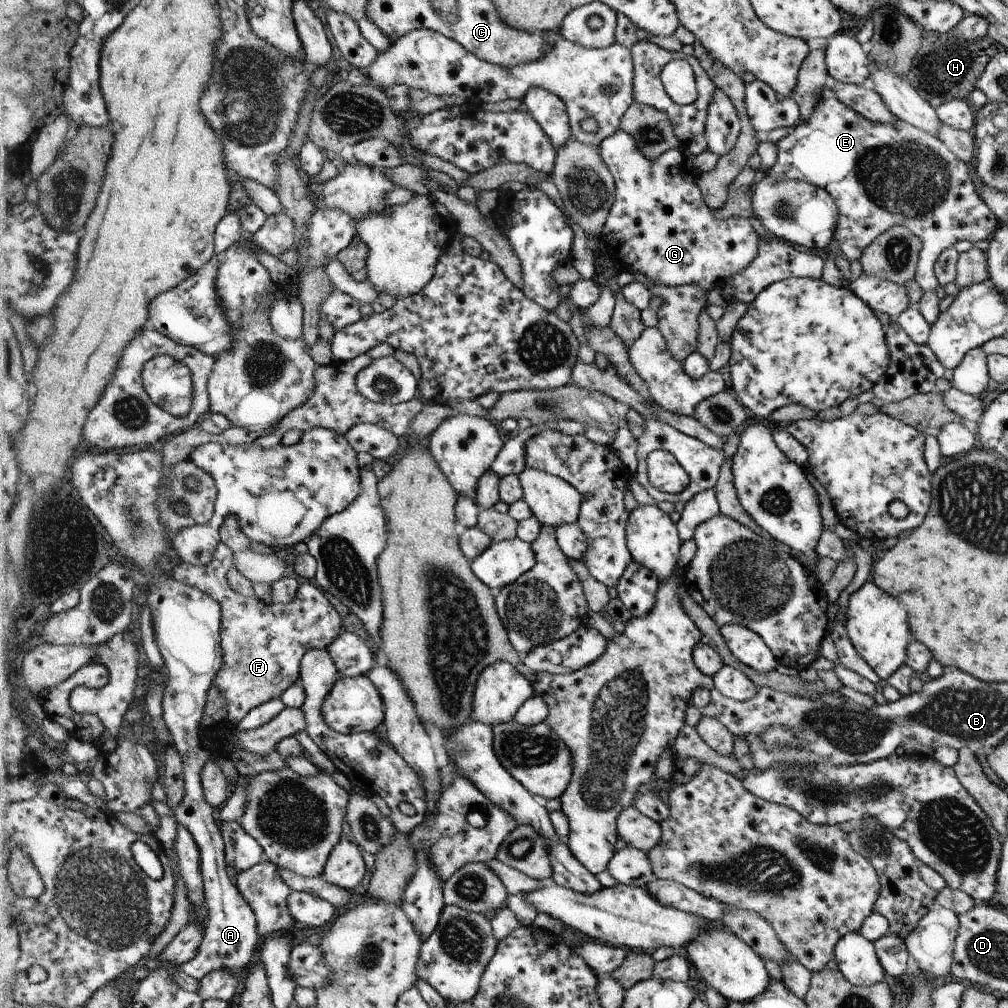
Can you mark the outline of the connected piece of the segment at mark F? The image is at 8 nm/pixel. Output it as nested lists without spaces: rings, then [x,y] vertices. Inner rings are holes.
[[[222,542],[216,551],[214,560],[208,566],[194,566],[192,563],[178,562],[171,569],[180,582],[203,590],[212,598],[220,601],[223,606],[223,647],[225,652],[225,665],[220,671],[216,684],[221,688],[229,702],[228,720],[242,722],[252,708],[270,700],[280,697],[291,685],[298,684],[302,676],[302,660],[312,649],[325,649],[335,638],[342,633],[342,619],[330,600],[326,598],[322,589],[312,586],[310,581],[303,580],[296,592],[296,598],[289,603],[264,602],[255,596],[248,598],[240,594],[229,581],[229,574],[236,566],[235,550]]]

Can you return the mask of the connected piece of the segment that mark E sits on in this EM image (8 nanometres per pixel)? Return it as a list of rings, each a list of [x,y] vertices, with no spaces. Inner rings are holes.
[[[831,94],[819,100],[807,121],[799,118],[792,126],[791,133],[779,140],[776,146],[776,160],[768,170],[768,175],[778,180],[803,180],[817,187],[824,187],[832,195],[839,207],[834,250],[850,263],[859,260],[876,237],[896,225],[909,228],[911,233],[922,239],[923,247],[914,279],[923,290],[923,295],[915,306],[933,325],[940,315],[940,300],[936,289],[942,287],[942,284],[935,273],[935,264],[940,254],[960,241],[973,244],[986,240],[997,229],[996,222],[999,222],[990,207],[980,200],[964,161],[938,137],[900,120],[893,123],[872,122]]]

